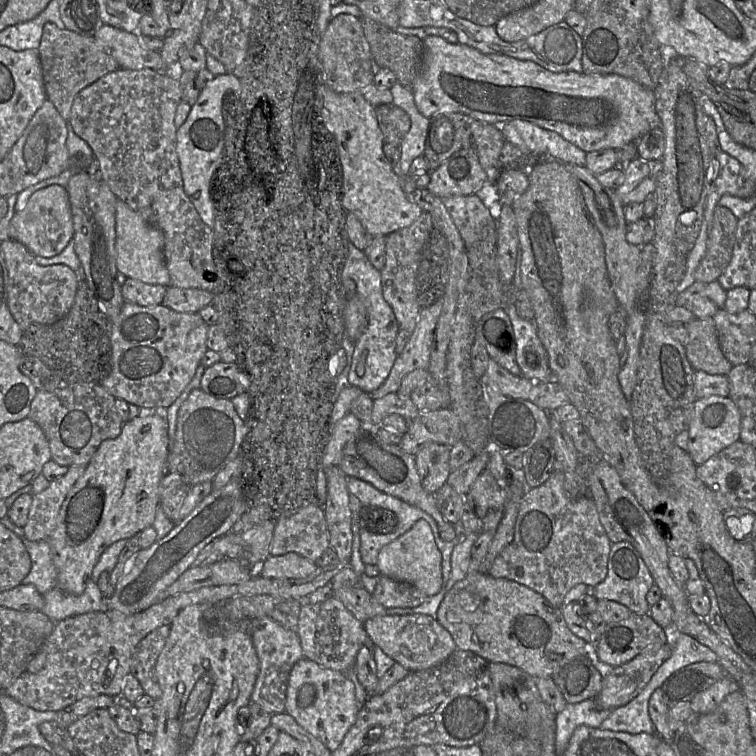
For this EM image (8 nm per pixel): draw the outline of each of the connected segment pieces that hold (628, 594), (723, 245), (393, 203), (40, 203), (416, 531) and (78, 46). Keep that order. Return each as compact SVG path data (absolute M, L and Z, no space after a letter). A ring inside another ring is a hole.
M621 541L612 543L607 576L591 589L591 593L597 600L616 601L626 606L632 613L644 615L649 614L650 611L651 606L646 596L654 584L654 579L638 551L629 542Z
M727 207L714 208L712 229L705 254L696 271L695 280L708 284L716 281L728 266L735 245L738 218Z
M323 85L323 118L334 136L343 169L342 205L373 236L387 236L410 226L422 214L401 189L401 177L394 172L383 152L384 139L376 108L362 93L337 93Z
M50 185L34 192L24 209L16 212L8 226L9 237L22 243L34 256L50 258L60 254L74 234L71 205L66 188Z
M418 520L408 531L385 545L378 554L376 566L380 575L411 583L428 597L438 594L443 587L441 552L425 520Z
M54 23L44 25L38 54L47 99L54 104L61 117L67 122L74 99L79 92L119 68L117 61L97 43L94 37L59 29Z

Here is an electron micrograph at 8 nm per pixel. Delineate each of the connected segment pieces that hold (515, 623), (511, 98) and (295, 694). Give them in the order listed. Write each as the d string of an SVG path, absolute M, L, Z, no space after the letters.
M468 573L464 579L456 582L441 601L437 610L436 620L451 634L455 642L456 649L471 651L485 659L487 662L504 663L517 667L534 678L552 677L567 662L580 655L591 653L589 644L573 634L573 632L568 628L563 618L561 608L554 607L542 595L527 586L504 578L493 578L488 573Z
M438 36L423 41L423 60L410 87L415 105L426 118L436 113L460 112L480 122L500 126L502 122L524 120L560 134L567 141L588 153L606 148L618 150L638 141L654 128L661 127L656 112L655 91L617 74L554 73L538 64L505 55L484 54L459 43L450 43Z
M305 657L292 667L286 689L285 712L293 717L301 727L321 741L331 752L340 746L345 734L355 722L361 705L356 700L354 685L345 673L322 667Z

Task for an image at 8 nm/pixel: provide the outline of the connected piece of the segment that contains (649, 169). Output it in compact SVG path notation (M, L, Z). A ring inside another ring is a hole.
M636 157L624 167L624 177L615 193L623 205L644 203L655 192L662 159L644 160Z

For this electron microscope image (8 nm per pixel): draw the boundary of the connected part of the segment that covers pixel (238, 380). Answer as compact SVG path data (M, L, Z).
M219 361L205 369L200 388L216 398L232 399L246 391L246 377L236 362Z

